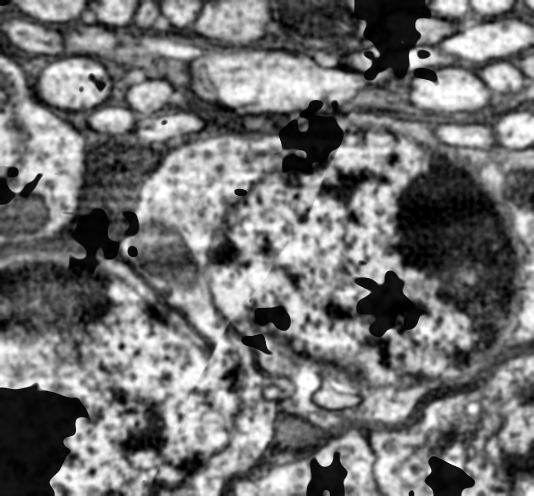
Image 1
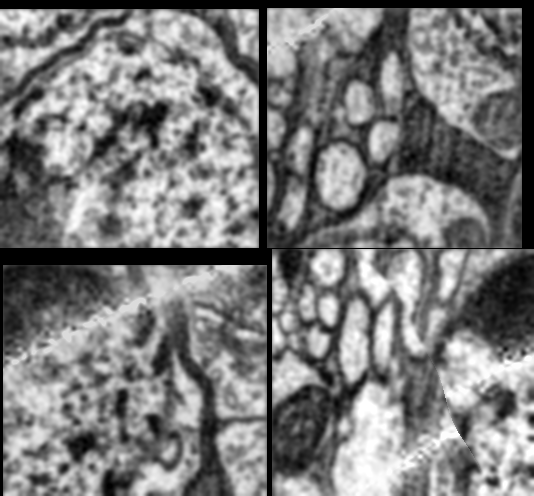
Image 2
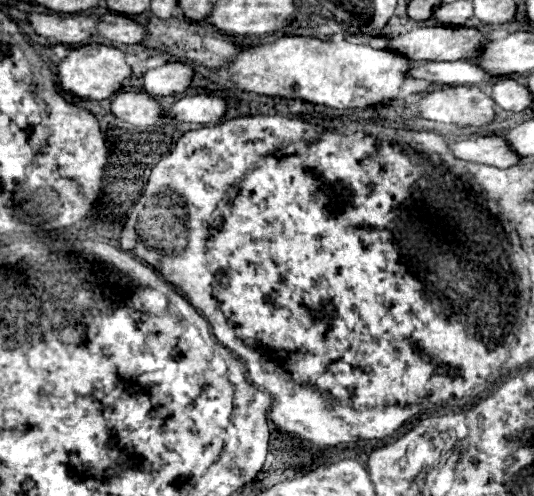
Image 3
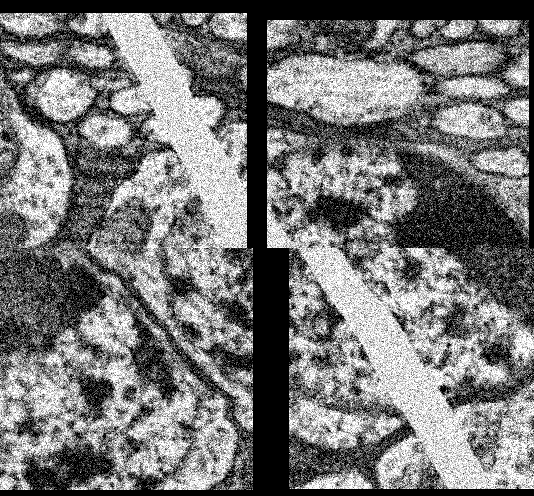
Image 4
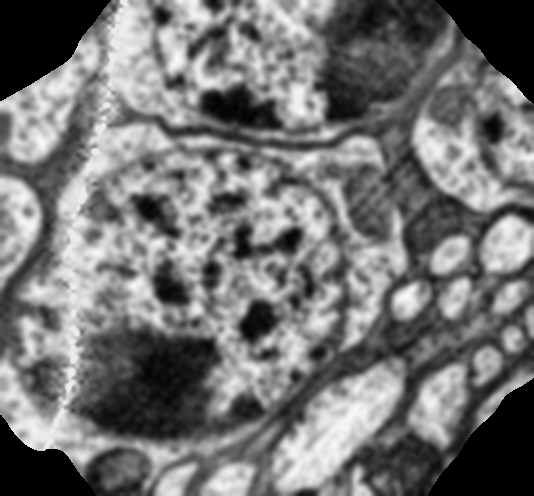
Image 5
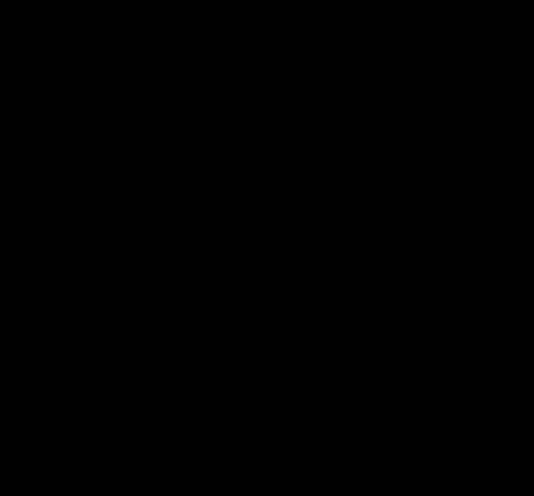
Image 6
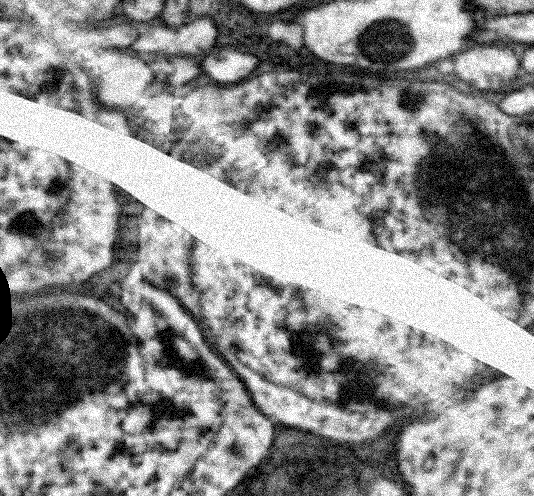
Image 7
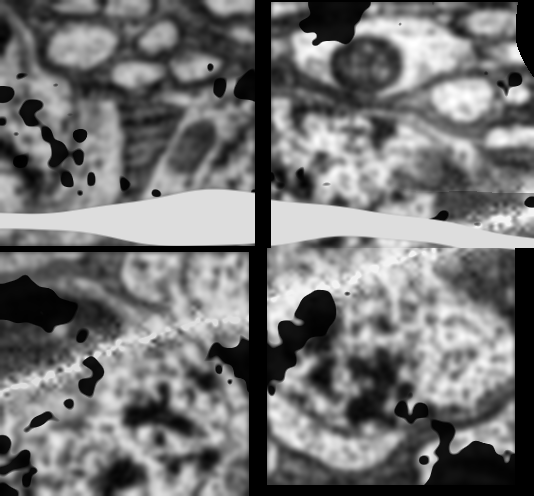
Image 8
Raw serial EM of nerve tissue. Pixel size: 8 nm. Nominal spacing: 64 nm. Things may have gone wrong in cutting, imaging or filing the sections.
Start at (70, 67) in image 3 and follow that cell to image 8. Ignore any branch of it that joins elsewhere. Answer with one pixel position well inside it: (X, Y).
(87, 46)

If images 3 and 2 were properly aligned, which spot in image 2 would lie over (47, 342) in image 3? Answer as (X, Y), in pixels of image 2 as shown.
(58, 217)

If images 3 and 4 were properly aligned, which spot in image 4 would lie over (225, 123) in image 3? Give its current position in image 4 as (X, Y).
(219, 127)

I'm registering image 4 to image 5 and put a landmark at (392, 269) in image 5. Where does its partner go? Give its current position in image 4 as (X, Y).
(165, 162)

